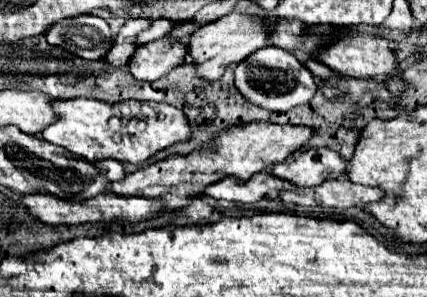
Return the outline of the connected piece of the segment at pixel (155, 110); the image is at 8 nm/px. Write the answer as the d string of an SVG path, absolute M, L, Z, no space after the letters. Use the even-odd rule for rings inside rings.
M77 97L77 99L51 101L51 109L57 115L57 119L51 125L47 125L41 135L45 141L65 147L73 155L79 155L89 161L113 157L113 159L129 161L129 163L143 163L153 153L177 141L187 141L191 137L187 119L183 111L179 111L177 107L171 107L167 103L157 103L157 101L143 101L141 105L135 101L133 105L135 107L129 109L129 115L121 115L117 105L109 105L95 99ZM113 115L119 115L123 121L121 129L115 133L107 127L107 119Z

